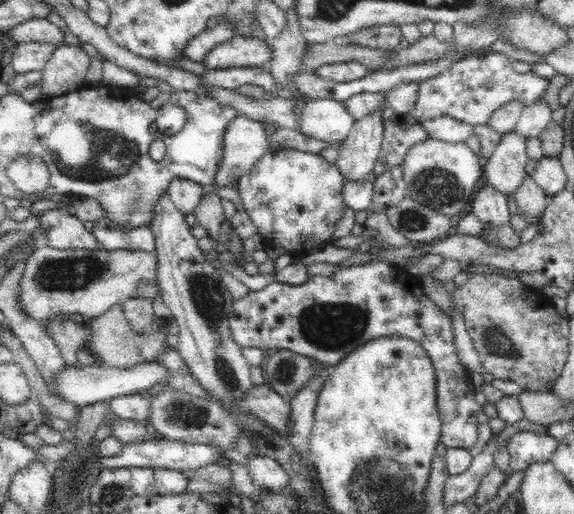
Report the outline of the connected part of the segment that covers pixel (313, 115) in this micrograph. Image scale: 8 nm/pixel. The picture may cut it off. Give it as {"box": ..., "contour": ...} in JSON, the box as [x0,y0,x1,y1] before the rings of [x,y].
{"box":[295,98,357,145],"contour":[[[331,98],[312,99],[305,105],[298,102],[295,110],[299,116],[301,133],[331,142],[331,145],[336,145],[339,140],[347,139],[357,120],[347,110],[345,102]]]}

